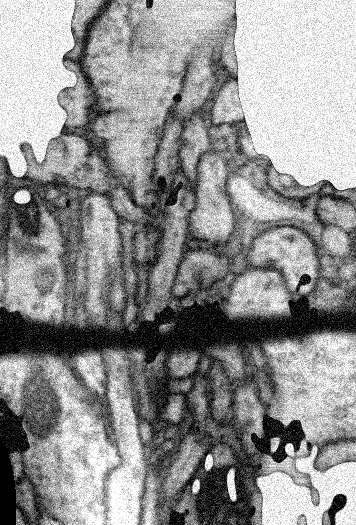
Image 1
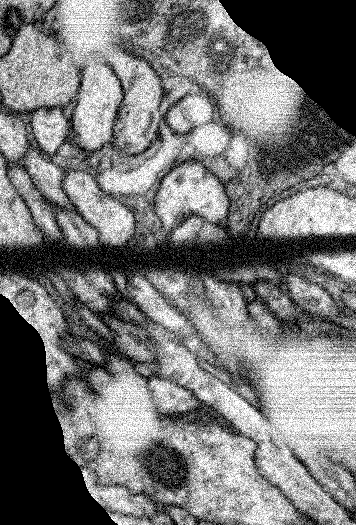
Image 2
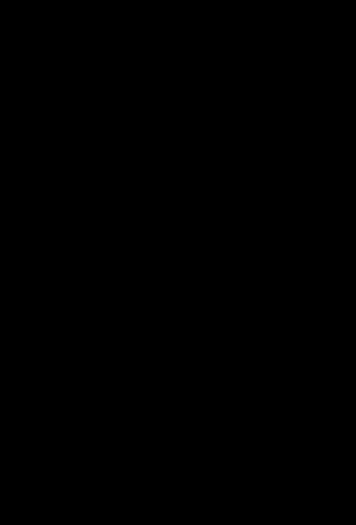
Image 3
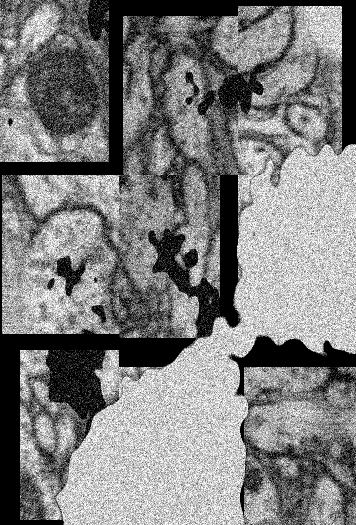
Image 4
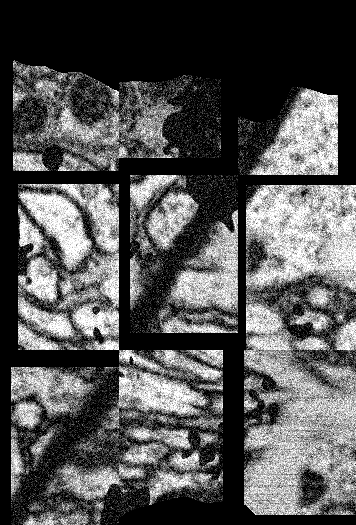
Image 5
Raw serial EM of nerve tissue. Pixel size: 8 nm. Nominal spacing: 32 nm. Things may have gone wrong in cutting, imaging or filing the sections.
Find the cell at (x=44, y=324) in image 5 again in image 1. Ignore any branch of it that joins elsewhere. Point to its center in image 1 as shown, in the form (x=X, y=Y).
(x=194, y=143)

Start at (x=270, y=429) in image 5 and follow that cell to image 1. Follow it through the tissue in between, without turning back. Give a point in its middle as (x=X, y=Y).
(x=89, y=364)

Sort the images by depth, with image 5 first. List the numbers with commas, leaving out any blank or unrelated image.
5, 4, 2, 1

